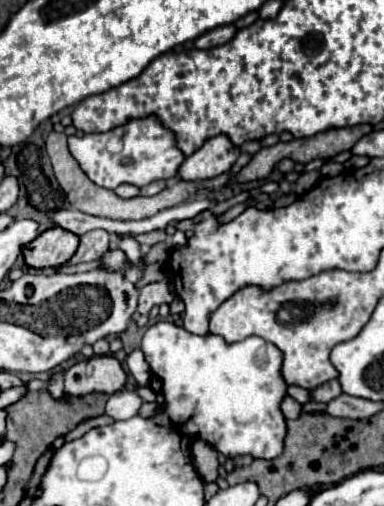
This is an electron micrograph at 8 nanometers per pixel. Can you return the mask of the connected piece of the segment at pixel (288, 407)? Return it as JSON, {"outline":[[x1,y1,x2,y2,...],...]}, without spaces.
{"outline":[[285,397,285,399,281,401,281,413,283,413,285,419,297,419,299,413,301,413,301,405,299,405,295,399]]}

